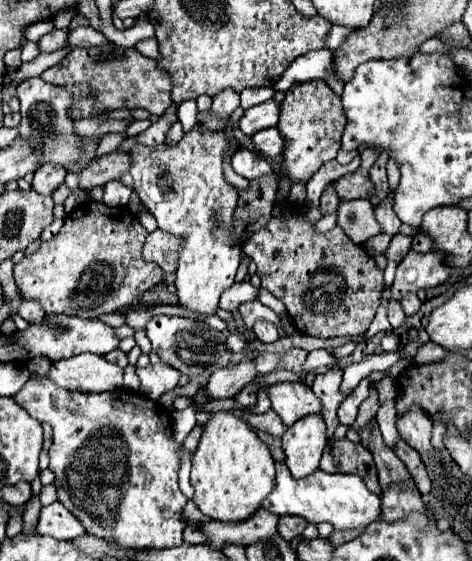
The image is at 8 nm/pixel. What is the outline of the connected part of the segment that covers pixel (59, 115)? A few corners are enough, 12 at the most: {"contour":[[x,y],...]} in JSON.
{"contour":[[29,78],[17,86],[19,134],[41,148],[41,164],[81,158],[73,96]]}

